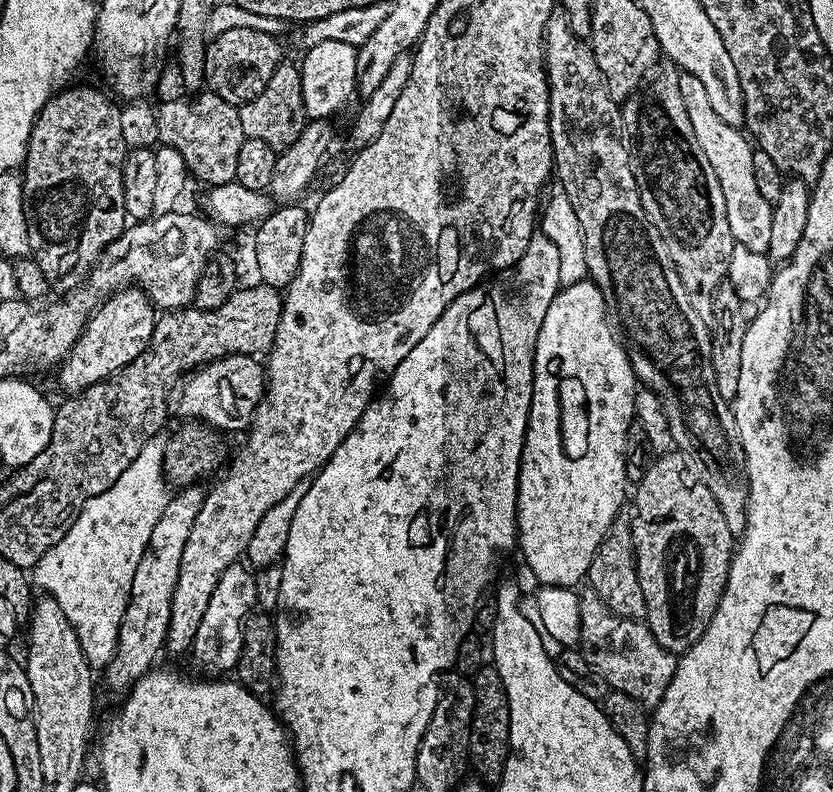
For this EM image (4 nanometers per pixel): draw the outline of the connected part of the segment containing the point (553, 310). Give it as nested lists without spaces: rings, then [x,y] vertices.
[[[585,278],[577,284],[569,284],[561,287],[556,293],[554,302],[550,302],[550,310],[546,310],[546,318],[542,318],[542,330],[538,330],[538,342],[534,354],[534,366],[532,367],[532,401],[530,402],[530,414],[528,425],[524,435],[522,446],[522,458],[520,459],[520,481],[518,482],[518,494],[516,495],[516,531],[518,533],[518,552],[524,555],[528,568],[541,581],[541,585],[549,588],[577,587],[576,583],[583,581],[590,570],[590,562],[594,562],[594,554],[606,538],[614,518],[625,507],[624,488],[624,447],[626,446],[626,434],[628,428],[634,422],[636,415],[636,394],[638,381],[634,370],[630,366],[628,356],[624,352],[623,343],[618,339],[613,325],[610,323],[610,313],[604,304],[604,296],[598,290],[598,286],[591,279]]]

